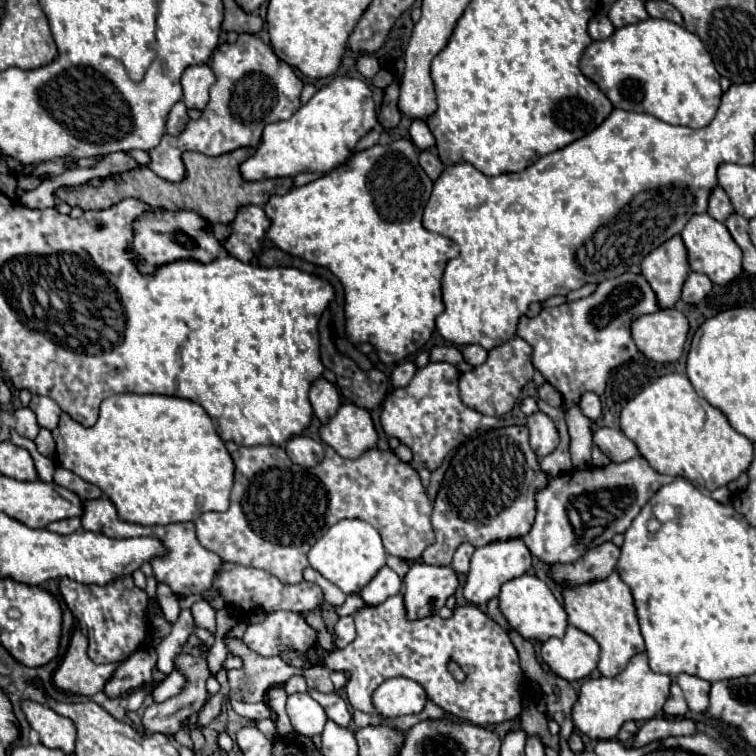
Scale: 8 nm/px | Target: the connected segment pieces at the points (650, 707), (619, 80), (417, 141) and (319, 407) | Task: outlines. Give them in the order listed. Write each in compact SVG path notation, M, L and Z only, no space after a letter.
M638 653L630 659L628 667L620 675L612 679L608 677L586 679L582 683L580 697L572 711L574 725L590 739L614 739L618 735L618 729L626 721L648 721L656 717L670 695L670 683L672 683L670 675L654 673L648 667L646 653Z
M644 19L632 25L616 29L608 39L592 41L580 59L582 73L594 81L600 91L606 91L606 97L616 109L648 113L670 125L688 125L688 127L706 127L720 105L722 89L720 75L714 69L712 57L708 55L704 43L698 35L686 31L682 25L676 25L668 19Z
M414 121L414 123L412 123L412 127L410 127L410 137L412 137L414 145L420 147L420 149L430 149L430 147L436 145L434 135L430 133L428 125L422 123L422 121Z
M318 377L310 387L310 403L316 417L324 423L324 419L328 419L328 415L332 415L336 407L340 407L340 393L336 385L326 381L324 377Z

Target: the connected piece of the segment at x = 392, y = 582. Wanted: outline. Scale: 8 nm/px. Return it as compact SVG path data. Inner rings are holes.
M382 567L374 579L360 591L360 597L366 601L366 605L380 605L392 595L398 595L402 591L402 579L390 569Z

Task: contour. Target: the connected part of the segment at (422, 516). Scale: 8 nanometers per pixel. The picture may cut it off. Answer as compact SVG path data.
M254 445L238 447L232 453L236 473L234 489L230 495L230 509L224 513L202 513L196 519L196 537L202 547L216 553L222 561L264 569L278 577L284 585L294 585L302 581L302 571L308 567L308 549L338 521L342 519L362 519L372 523L384 543L388 555L400 557L408 563L420 559L422 551L434 543L434 531L430 525L432 501L428 499L418 473L402 463L392 451L368 449L358 459L344 459L326 447L324 461L316 467L300 467L292 463L276 445Z

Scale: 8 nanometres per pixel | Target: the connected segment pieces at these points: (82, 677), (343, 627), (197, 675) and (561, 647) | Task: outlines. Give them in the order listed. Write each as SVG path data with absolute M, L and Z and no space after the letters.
M76 629L70 639L68 653L54 673L54 683L58 689L76 695L94 695L104 689L118 665L120 663L96 665L88 657L88 637L80 629Z
M340 617L340 621L334 625L334 633L336 633L336 639L334 639L336 641L336 647L344 649L356 637L354 619L352 617Z
M180 653L176 655L174 659L174 669L178 669L184 677L186 677L186 685L182 687L182 691L162 703L154 703L146 709L144 717L142 717L142 725L146 729L146 733L164 733L164 735L174 735L178 729L180 729L180 723L184 719L188 719L190 715L198 713L206 699L208 699L208 691L206 691L206 679L210 677L210 671L208 671L208 663L204 657L192 657L188 653Z
M568 627L566 635L548 639L542 645L542 661L566 681L586 679L598 665L600 647L598 643L576 627Z

